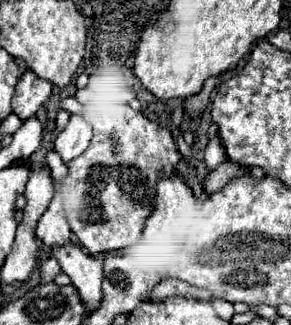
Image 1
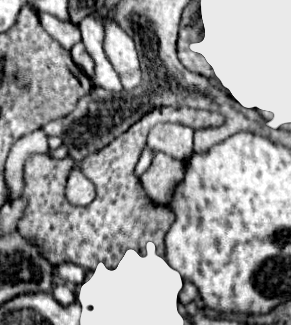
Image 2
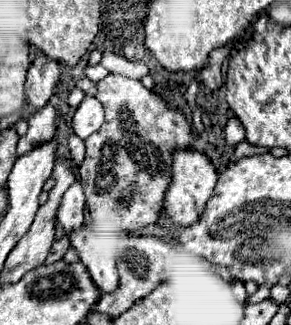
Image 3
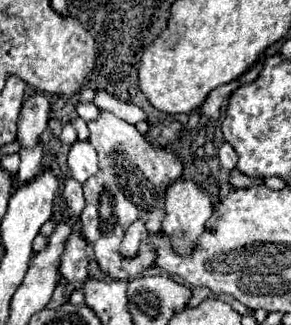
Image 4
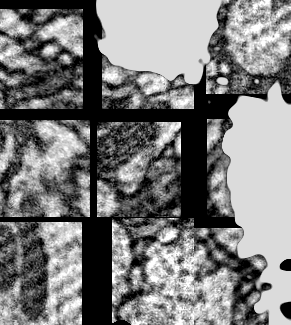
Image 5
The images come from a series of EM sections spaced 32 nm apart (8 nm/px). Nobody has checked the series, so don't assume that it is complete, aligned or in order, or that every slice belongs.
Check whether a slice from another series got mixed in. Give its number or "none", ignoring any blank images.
2

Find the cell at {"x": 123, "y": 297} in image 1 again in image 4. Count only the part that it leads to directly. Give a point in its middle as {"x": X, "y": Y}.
{"x": 154, "y": 299}

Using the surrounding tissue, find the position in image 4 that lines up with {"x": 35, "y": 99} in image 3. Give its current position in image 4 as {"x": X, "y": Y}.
{"x": 27, "y": 131}

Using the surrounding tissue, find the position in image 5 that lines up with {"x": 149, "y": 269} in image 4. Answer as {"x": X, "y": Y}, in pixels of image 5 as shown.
{"x": 25, "y": 144}

